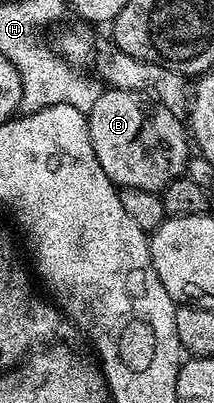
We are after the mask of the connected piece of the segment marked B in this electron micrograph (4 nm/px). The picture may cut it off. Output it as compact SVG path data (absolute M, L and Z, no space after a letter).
M104 88L87 113L89 139L97 151L97 163L120 190L136 189L162 194L173 179L188 172L187 156L193 153L184 122L158 101L133 91Z

